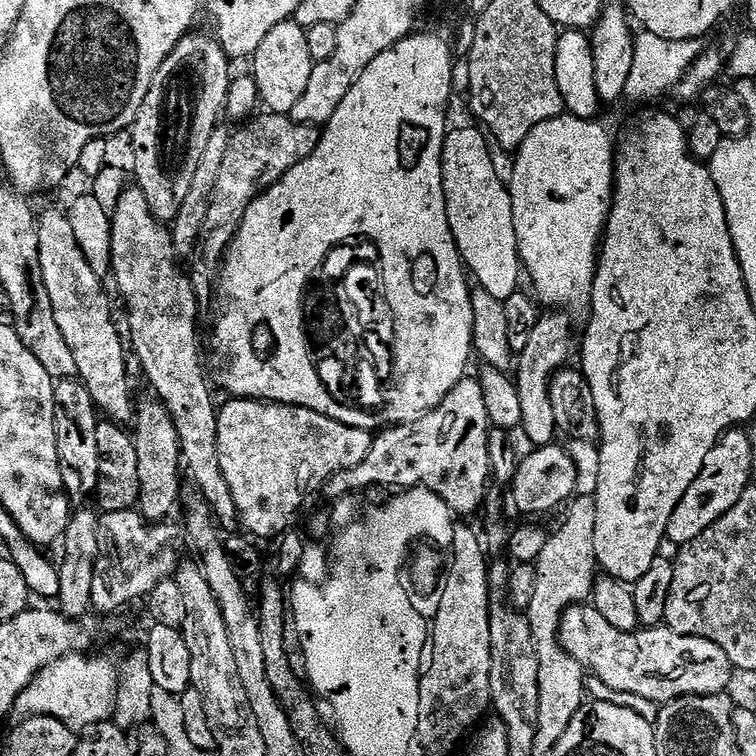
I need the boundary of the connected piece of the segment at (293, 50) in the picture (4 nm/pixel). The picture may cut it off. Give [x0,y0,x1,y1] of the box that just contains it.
[250,19,312,114]

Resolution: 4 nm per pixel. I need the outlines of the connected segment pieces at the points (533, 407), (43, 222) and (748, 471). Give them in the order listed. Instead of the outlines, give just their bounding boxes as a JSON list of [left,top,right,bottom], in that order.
[[514,310,572,446],[38,208,134,426],[667,430,753,546]]

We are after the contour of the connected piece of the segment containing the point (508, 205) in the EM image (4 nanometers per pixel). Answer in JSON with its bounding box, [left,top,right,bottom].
[442,127,522,301]

